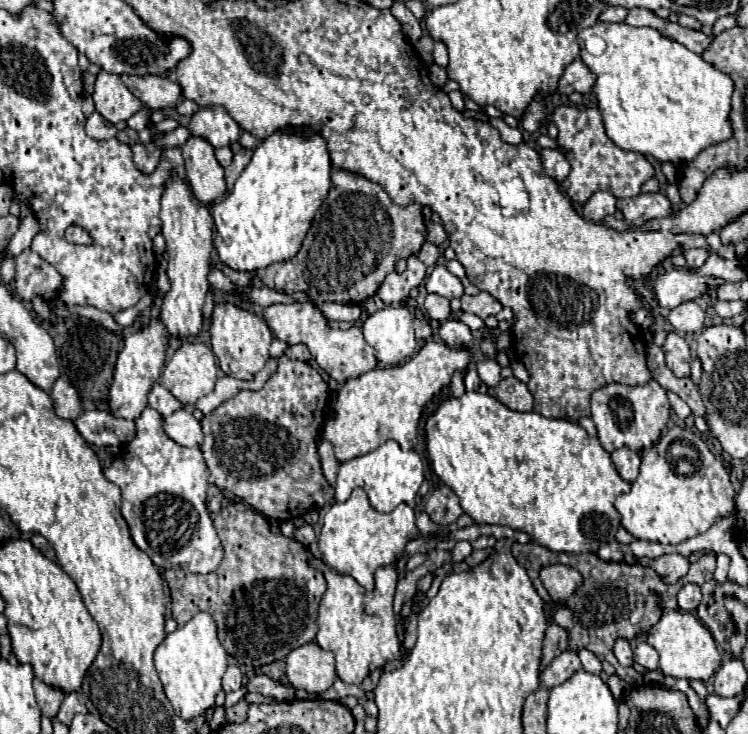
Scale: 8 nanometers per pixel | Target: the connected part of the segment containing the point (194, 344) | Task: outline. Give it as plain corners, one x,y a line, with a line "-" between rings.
184,341
178,351
174,353
174,357
166,363
160,383
182,403
182,405
194,405
198,403
198,399
206,397
212,393
214,383
216,383
216,357
212,353
212,349
200,341

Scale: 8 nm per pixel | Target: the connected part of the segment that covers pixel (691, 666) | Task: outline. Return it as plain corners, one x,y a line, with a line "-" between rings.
664,611
662,619
648,631
646,639
660,655
660,669
666,677
684,677
684,679
698,679
708,681
720,669
720,651
710,635
710,631
694,617
692,613

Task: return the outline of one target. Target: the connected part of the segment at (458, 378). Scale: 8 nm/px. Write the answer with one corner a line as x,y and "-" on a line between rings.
466,369
456,371
456,375
452,377
450,389
452,389
452,395
454,395
454,397
460,397
460,393
464,393
464,377
466,377

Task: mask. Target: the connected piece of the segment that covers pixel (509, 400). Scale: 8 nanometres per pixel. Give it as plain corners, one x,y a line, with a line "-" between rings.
516,377
502,379
498,385
498,399
508,409
514,411
532,411
532,395
526,387
526,383
518,381

